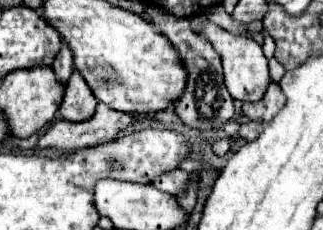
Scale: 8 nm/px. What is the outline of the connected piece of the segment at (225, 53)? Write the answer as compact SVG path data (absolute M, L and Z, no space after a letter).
M206 23L202 37L206 37L212 47L220 53L222 57L222 65L224 65L224 83L232 95L232 99L238 99L242 103L254 103L260 101L262 95L266 93L268 85L270 85L270 73L268 73L268 59L262 53L262 47L248 37L240 37L240 35L232 35L224 29L220 29L214 23Z

